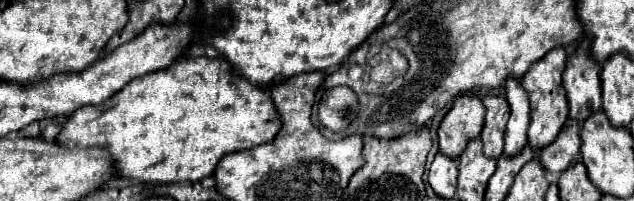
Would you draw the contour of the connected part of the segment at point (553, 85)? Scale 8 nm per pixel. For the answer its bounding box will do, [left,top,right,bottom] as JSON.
[522,48,568,150]

